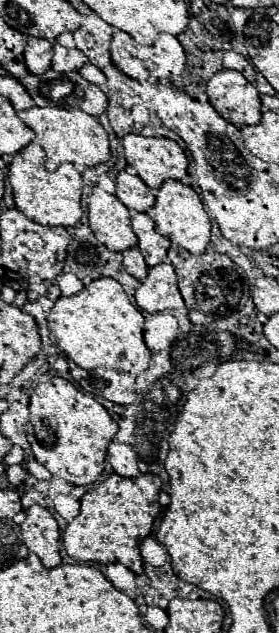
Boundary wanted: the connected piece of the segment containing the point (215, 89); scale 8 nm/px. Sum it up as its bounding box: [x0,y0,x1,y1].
[206,68,262,126]

